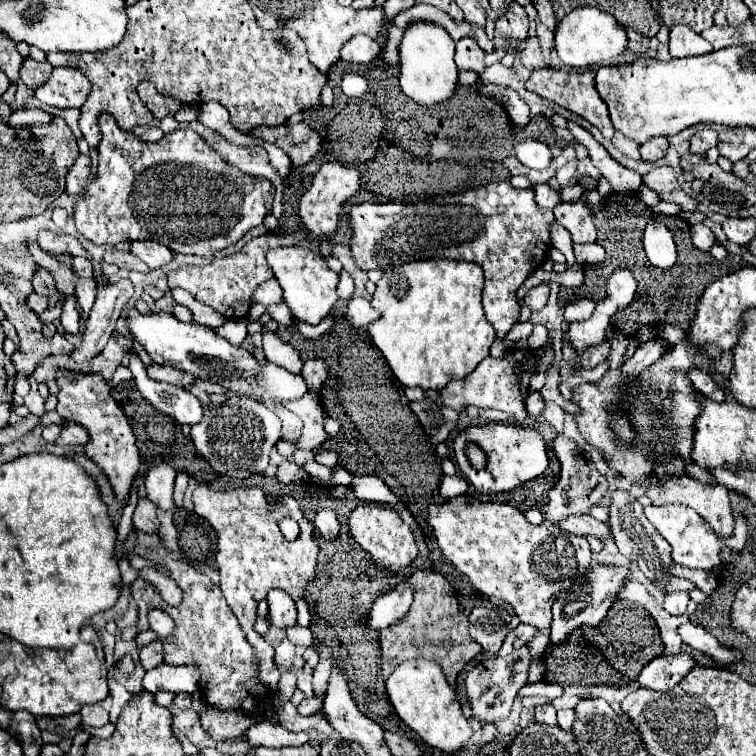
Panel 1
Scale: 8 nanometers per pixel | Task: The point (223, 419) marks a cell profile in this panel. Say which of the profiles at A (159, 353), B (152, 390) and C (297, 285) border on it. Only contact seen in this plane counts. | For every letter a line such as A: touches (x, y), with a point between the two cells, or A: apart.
A: touches (240, 394)
B: touches (201, 418)
C: apart

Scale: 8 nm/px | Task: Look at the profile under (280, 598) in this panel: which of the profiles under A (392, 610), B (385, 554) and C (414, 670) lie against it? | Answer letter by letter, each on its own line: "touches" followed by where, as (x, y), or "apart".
A: apart
B: apart
C: apart

